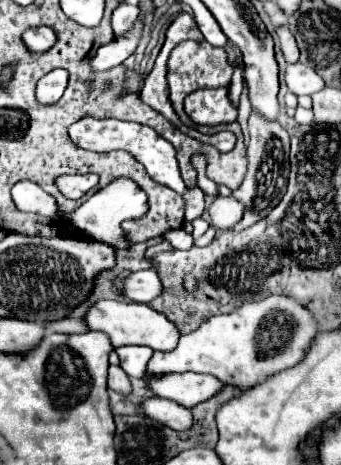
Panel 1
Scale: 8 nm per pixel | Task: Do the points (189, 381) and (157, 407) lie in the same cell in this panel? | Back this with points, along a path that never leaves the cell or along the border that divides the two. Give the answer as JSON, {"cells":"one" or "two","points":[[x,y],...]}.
{"cells":"two","points":[[156,397],[174,400],[174,402],[178,402],[178,404],[181,404],[182,406],[191,409]]}

